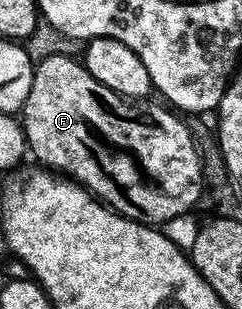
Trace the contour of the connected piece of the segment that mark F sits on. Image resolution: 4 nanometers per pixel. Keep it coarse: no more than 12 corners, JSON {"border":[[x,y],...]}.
{"border":[[35,63],[39,165],[162,226],[204,192],[181,115]]}

